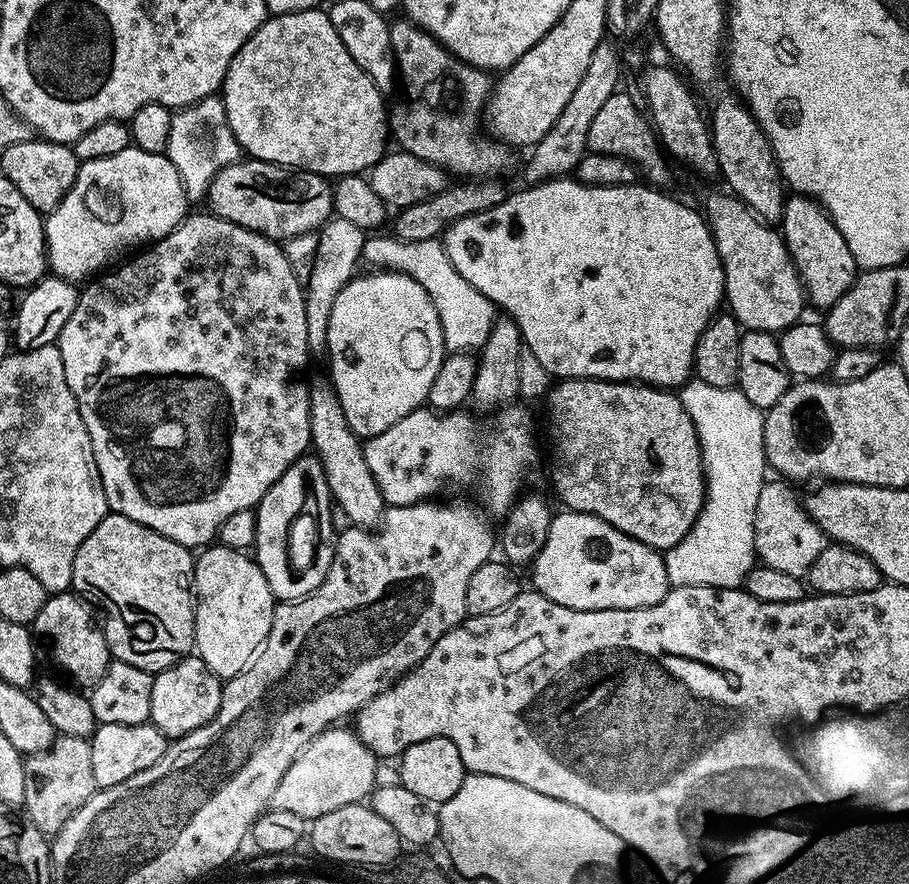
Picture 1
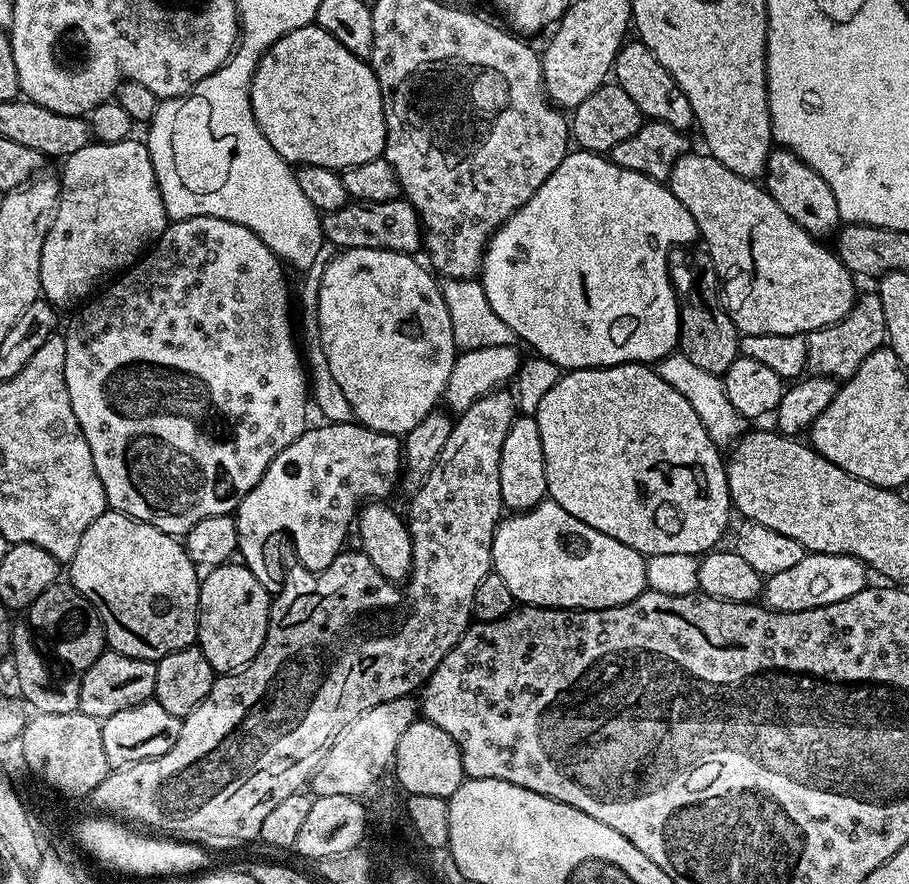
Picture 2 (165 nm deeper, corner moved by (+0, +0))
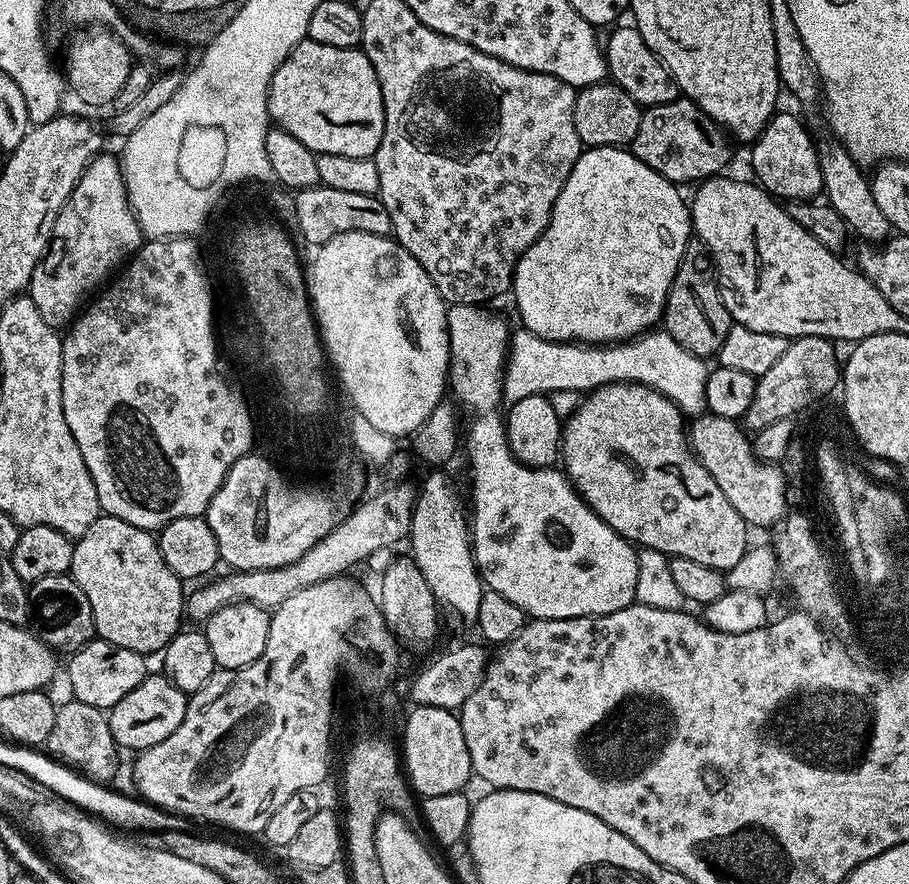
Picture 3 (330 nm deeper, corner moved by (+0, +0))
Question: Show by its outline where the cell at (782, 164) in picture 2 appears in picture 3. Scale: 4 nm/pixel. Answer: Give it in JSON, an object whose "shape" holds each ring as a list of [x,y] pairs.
{"shape":[[[777,111],[762,134],[751,145],[752,172],[755,183],[770,195],[784,202],[810,200],[824,191],[822,169],[819,166],[817,141],[812,140],[808,128],[792,112]]]}

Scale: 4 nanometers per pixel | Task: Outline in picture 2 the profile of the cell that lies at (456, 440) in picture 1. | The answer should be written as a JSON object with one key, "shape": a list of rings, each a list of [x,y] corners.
{"shape":[[[320,422],[317,428],[309,427],[262,474],[258,486],[242,498],[234,513],[238,526],[238,556],[245,566],[266,586],[269,594],[276,593],[276,568],[268,568],[268,556],[264,556],[264,540],[268,540],[268,532],[276,532],[276,528],[288,528],[292,536],[296,536],[296,548],[300,548],[300,556],[304,556],[304,564],[308,564],[308,574],[326,570],[334,558],[345,551],[344,539],[350,536],[350,525],[358,515],[358,509],[369,498],[384,498],[388,492],[388,476],[399,481],[402,476],[402,440],[399,436],[391,436],[365,424],[329,424]]]}

